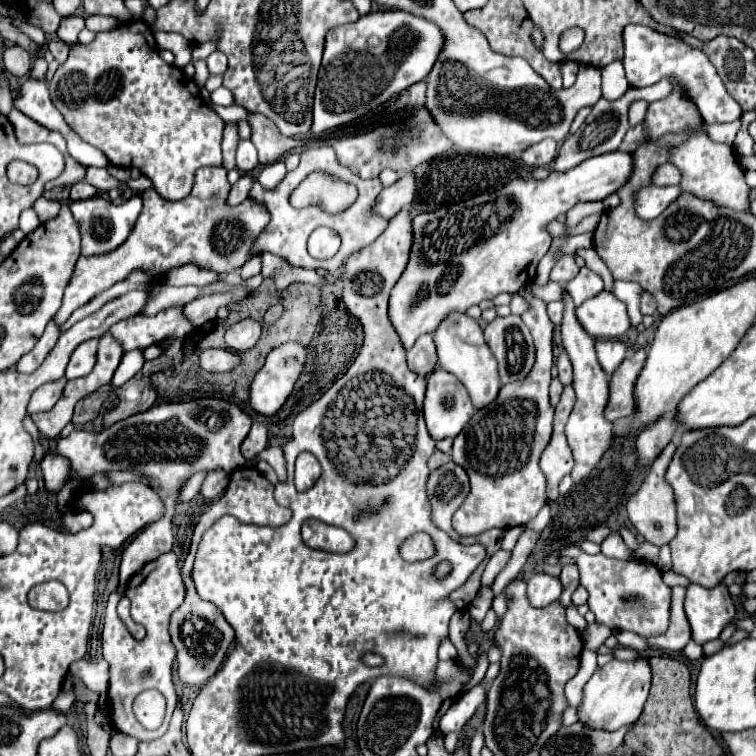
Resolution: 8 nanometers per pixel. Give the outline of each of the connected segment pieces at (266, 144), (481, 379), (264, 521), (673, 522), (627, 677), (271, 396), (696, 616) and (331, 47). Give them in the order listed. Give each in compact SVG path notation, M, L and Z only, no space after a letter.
M249 113L249 125L253 129L253 145L257 147L257 153L259 153L259 163L263 165L269 165L269 163L275 163L277 159L281 159L285 153L289 153L291 149L297 147L297 139L291 139L291 137L283 137L277 129L277 125L259 115L259 113Z
M449 313L439 327L433 333L433 341L437 347L437 355L439 355L439 365L453 373L469 391L471 401L475 407L485 407L489 405L497 393L499 393L499 373L497 373L497 361L489 349L489 345L483 339L483 329L481 325L471 319L467 313Z
M241 467L231 473L229 487L225 495L211 503L209 511L203 517L211 517L213 523L221 519L223 515L233 515L237 519L255 519L257 525L285 525L291 519L291 511L287 507L281 507L273 499L273 485L253 467Z
M667 445L667 449L663 449L663 453L659 455L659 461L655 461L655 465L651 465L643 485L639 487L639 491L627 501L627 513L629 513L629 521L633 523L633 527L637 529L637 533L641 533L649 543L661 547L667 545L675 533L677 533L677 513L675 513L675 495L671 485L665 481L665 471L673 459L675 453L675 445Z
M639 657L637 661L615 659L603 665L583 687L583 701L577 707L579 721L585 727L603 729L603 731L617 731L625 725L635 723L647 701L649 683L651 683L651 667L647 665L645 657Z
M289 341L267 355L263 369L249 385L247 405L255 413L273 415L287 401L299 371L303 371L305 353L305 347Z
M691 583L687 587L685 613L691 623L693 641L703 645L717 639L723 627L733 621L735 605L725 583L719 583L713 589Z
M399 9L375 11L351 25L331 29L315 89L311 131L319 135L327 129L347 125L423 81L443 51L443 43L445 35L435 23Z

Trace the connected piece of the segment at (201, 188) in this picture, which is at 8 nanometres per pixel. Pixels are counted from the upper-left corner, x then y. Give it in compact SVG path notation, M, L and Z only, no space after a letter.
M203 167L199 173L195 173L195 185L191 193L181 201L167 201L155 189L143 191L143 209L129 239L115 249L115 253L107 253L103 257L79 257L65 289L63 305L53 317L55 325L63 325L75 309L83 307L103 289L127 279L133 269L145 269L151 275L163 277L163 273L169 269L185 263L195 263L203 269L221 273L241 267L247 261L247 253L255 237L263 231L263 225L267 225L269 213L263 209L263 205L251 199L245 199L243 205L229 207L225 203L229 189L231 185L223 167Z

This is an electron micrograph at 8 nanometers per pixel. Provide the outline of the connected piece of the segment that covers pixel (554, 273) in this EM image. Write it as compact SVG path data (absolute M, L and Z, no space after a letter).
M565 255L551 269L551 281L557 281L559 285L565 285L567 281L571 281L571 277L575 277L575 273L579 273L575 257L573 255Z

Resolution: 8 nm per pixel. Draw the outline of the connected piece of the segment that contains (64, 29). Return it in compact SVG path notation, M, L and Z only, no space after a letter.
M69 15L69 17L63 17L63 21L57 29L57 35L59 35L61 41L73 45L73 43L77 43L77 35L83 27L85 27L85 17L83 15Z

